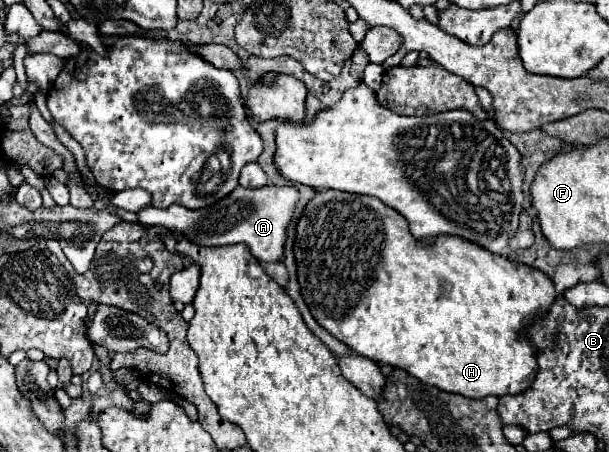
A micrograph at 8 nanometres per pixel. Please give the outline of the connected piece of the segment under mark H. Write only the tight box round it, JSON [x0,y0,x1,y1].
[293,191,555,399]

